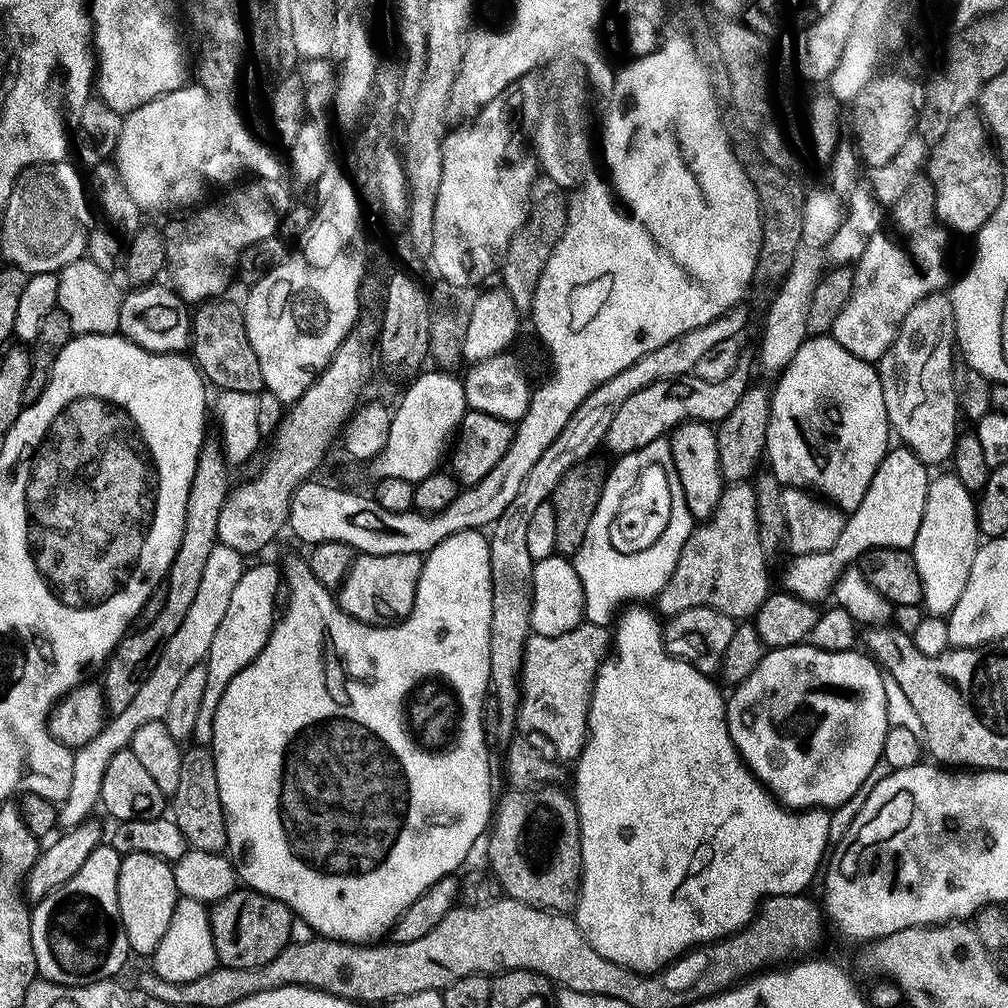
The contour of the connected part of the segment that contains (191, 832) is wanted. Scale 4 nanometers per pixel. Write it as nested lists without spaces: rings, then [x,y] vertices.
[[[192,746],[182,758],[182,778],[178,778],[178,790],[171,797],[170,812],[178,829],[185,836],[189,849],[198,852],[223,853],[228,847],[228,823],[224,820],[224,807],[218,790],[216,763],[211,747]]]

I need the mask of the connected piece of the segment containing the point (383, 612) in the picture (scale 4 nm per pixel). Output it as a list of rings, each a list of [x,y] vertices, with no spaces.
[[[414,554],[357,555],[338,589],[340,609],[364,624],[400,623],[412,613],[422,564],[423,559]]]

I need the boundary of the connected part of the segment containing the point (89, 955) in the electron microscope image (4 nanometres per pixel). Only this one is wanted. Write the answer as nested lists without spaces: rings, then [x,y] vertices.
[[[101,842],[97,848],[82,862],[82,868],[70,882],[54,890],[46,898],[35,901],[30,915],[32,921],[30,942],[36,959],[36,971],[41,977],[55,984],[97,984],[99,980],[110,980],[119,977],[124,963],[130,957],[128,939],[120,927],[118,910],[118,870],[122,855],[112,848],[111,843]]]

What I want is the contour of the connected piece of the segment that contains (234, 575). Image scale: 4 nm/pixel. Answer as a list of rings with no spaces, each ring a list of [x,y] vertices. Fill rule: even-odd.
[[[217,543],[216,548],[210,550],[206,570],[202,570],[202,582],[198,585],[198,594],[194,594],[194,602],[190,602],[190,610],[186,610],[182,626],[178,626],[178,630],[174,630],[172,637],[165,642],[164,648],[160,651],[158,666],[150,670],[138,694],[130,698],[130,706],[115,713],[105,723],[104,729],[94,738],[90,738],[90,742],[86,742],[86,746],[73,751],[74,778],[70,778],[70,794],[66,794],[66,798],[58,808],[58,824],[61,829],[76,828],[95,813],[92,811],[100,804],[102,777],[106,774],[106,766],[110,766],[110,758],[114,758],[114,754],[118,754],[123,748],[129,747],[134,733],[142,726],[146,726],[146,722],[163,720],[174,690],[182,683],[182,677],[193,666],[205,663],[214,634],[217,633],[217,627],[229,607],[234,586],[245,572],[244,560],[242,553],[230,550],[230,546],[225,544]]]

